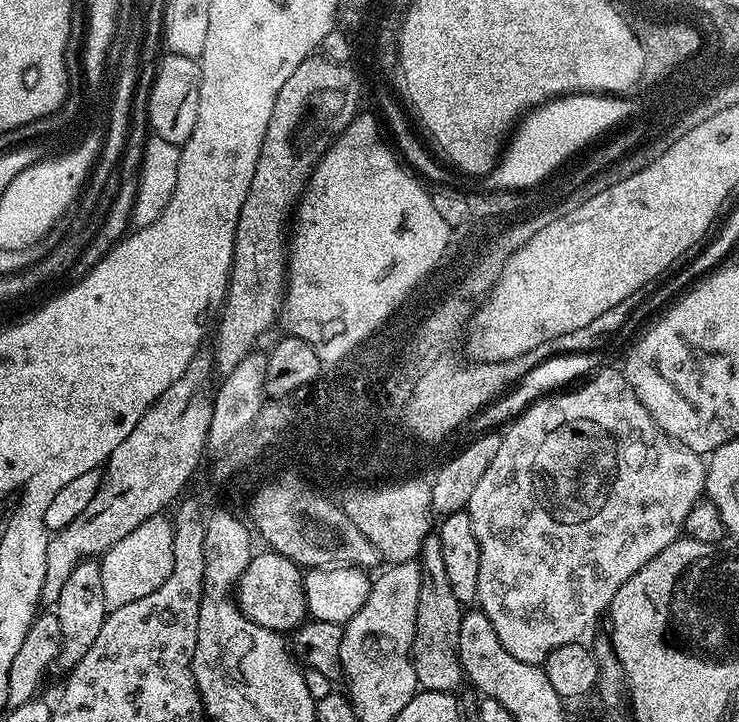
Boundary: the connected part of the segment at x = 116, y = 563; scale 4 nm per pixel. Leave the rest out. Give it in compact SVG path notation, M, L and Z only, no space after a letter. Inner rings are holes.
M165 515L151 516L141 526L116 542L99 559L102 570L102 590L107 609L124 606L152 594L173 572L173 528Z

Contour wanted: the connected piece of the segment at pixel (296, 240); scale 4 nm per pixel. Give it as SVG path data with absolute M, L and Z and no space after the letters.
M358 114L346 126L346 130L336 137L324 156L316 163L316 169L312 171L312 176L304 189L304 195L300 197L299 204L294 209L294 219L290 224L290 243L288 245L288 279L284 290L284 303L281 307L279 319L284 320L283 331L289 336L302 338L307 344L316 349L321 365L339 365L357 348L359 348L369 337L384 328L398 307L407 299L408 296L416 292L433 275L432 267L439 265L442 261L440 248L445 245L445 239L450 234L449 224L434 210L434 202L429 189L423 188L421 181L401 161L397 153L391 148L388 149L386 141L380 137L381 125L375 116L364 116Z

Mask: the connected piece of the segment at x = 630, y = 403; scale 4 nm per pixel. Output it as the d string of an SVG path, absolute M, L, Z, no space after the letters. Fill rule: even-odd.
M597 371L591 378L585 379L580 384L585 383L581 388L576 386L571 390L549 394L537 400L509 423L500 436L498 454L494 462L490 462L486 474L482 474L482 479L478 481L478 486L466 509L470 514L470 522L474 526L474 538L478 538L480 551L478 594L476 595L479 611L484 612L486 618L490 618L494 626L494 634L498 634L498 642L502 642L502 646L510 650L510 654L514 654L518 662L543 665L545 658L554 650L558 650L558 646L577 643L583 637L580 635L599 616L601 619L607 613L610 602L614 594L618 594L622 582L626 582L626 578L642 570L642 566L646 566L650 558L662 554L662 550L666 550L670 542L681 539L683 532L680 531L683 530L692 507L699 502L700 496L702 500L705 495L705 457L701 453L682 446L656 425L654 418L650 418L646 406L638 402L638 394L634 394L623 371L604 371Z

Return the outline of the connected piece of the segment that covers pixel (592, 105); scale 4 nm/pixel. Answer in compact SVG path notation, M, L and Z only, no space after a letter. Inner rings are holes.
M573 93L539 105L519 121L500 159L488 172L487 181L492 181L493 189L509 191L528 190L543 183L572 154L632 115L636 104L628 98L616 94Z

